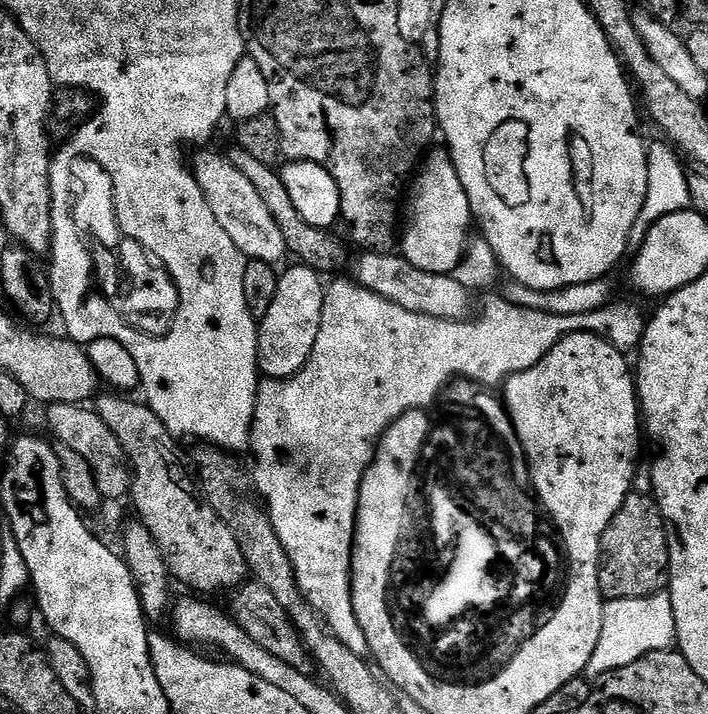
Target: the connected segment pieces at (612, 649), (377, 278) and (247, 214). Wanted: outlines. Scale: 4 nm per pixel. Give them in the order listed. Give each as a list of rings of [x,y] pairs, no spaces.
[[[667,591],[656,592],[646,598],[607,601],[602,614],[602,634],[598,638],[598,646],[594,646],[594,654],[590,654],[590,662],[583,675],[588,678],[603,677],[622,666],[630,666],[630,662],[638,662],[651,652],[669,651],[675,644],[676,623],[672,599]]]
[[[386,252],[360,254],[356,260],[354,280],[360,287],[414,314],[433,316],[443,320],[467,320],[470,316],[468,312],[470,293],[456,281],[455,275],[443,276],[442,274],[430,274],[426,270],[418,270],[418,266],[414,266],[400,254]]]
[[[208,150],[197,151],[200,153],[193,160],[191,157],[190,167],[192,177],[198,182],[214,218],[218,218],[218,226],[222,226],[222,230],[230,234],[230,242],[234,242],[234,246],[238,246],[238,250],[248,260],[279,265],[279,260],[289,255],[287,244],[256,187],[242,174],[242,170],[238,170],[238,166],[234,166],[234,162],[228,160],[223,151],[204,151]]]

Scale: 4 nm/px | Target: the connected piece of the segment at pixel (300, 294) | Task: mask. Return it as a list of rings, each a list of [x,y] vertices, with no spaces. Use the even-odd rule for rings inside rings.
[[[299,262],[293,265],[293,268],[279,273],[278,294],[274,294],[274,303],[258,322],[258,362],[261,373],[270,380],[289,380],[304,369],[314,350],[314,342],[318,342],[318,326],[322,326],[325,281],[320,281],[323,280],[321,273],[308,268],[307,265]]]

